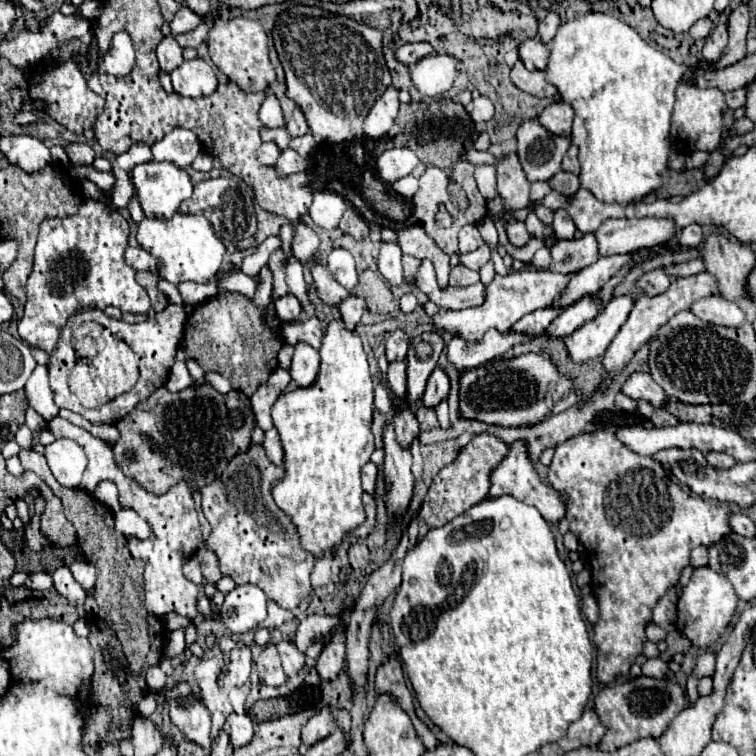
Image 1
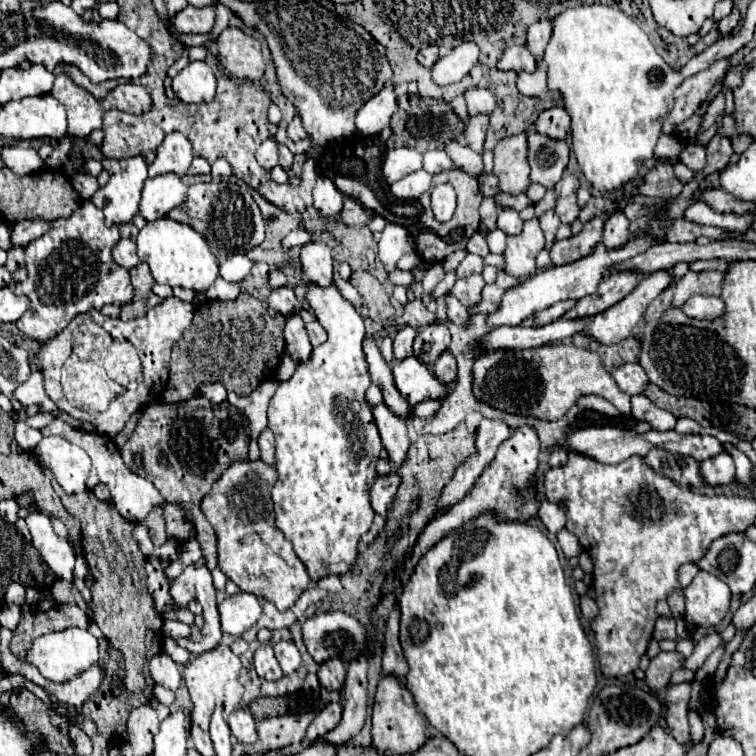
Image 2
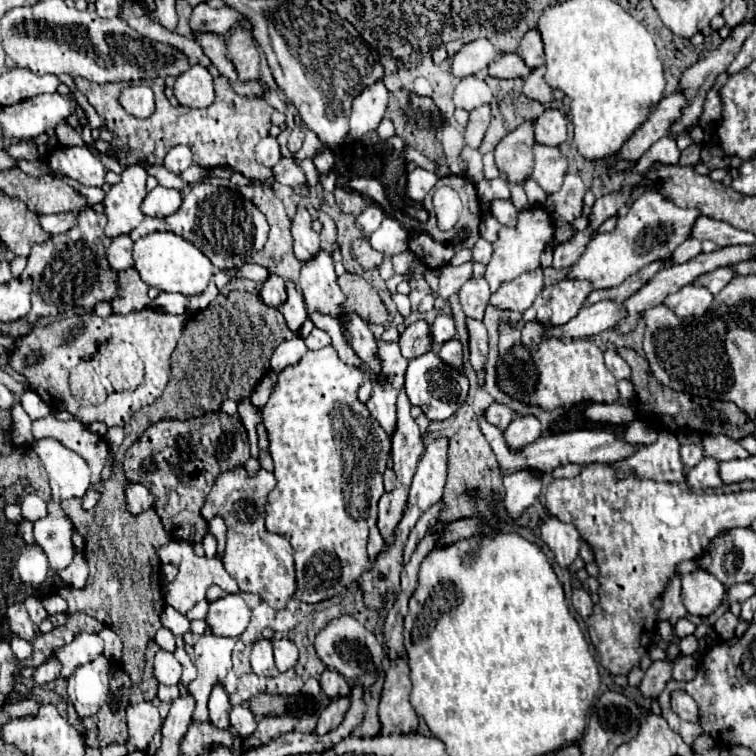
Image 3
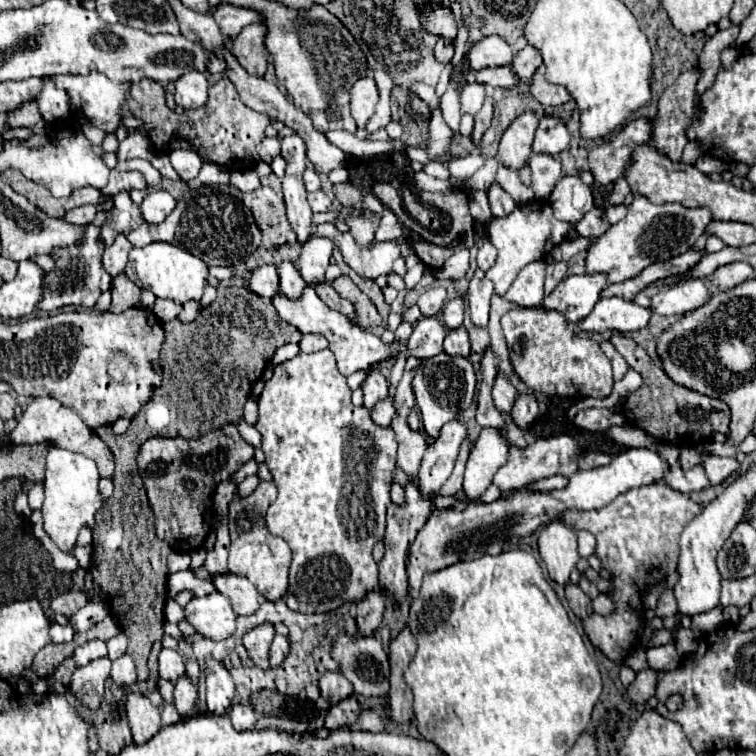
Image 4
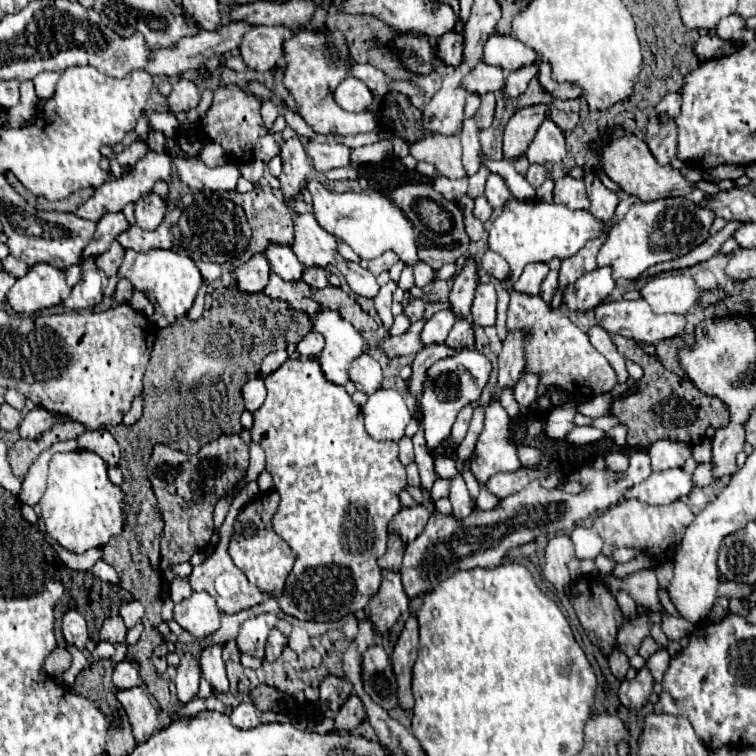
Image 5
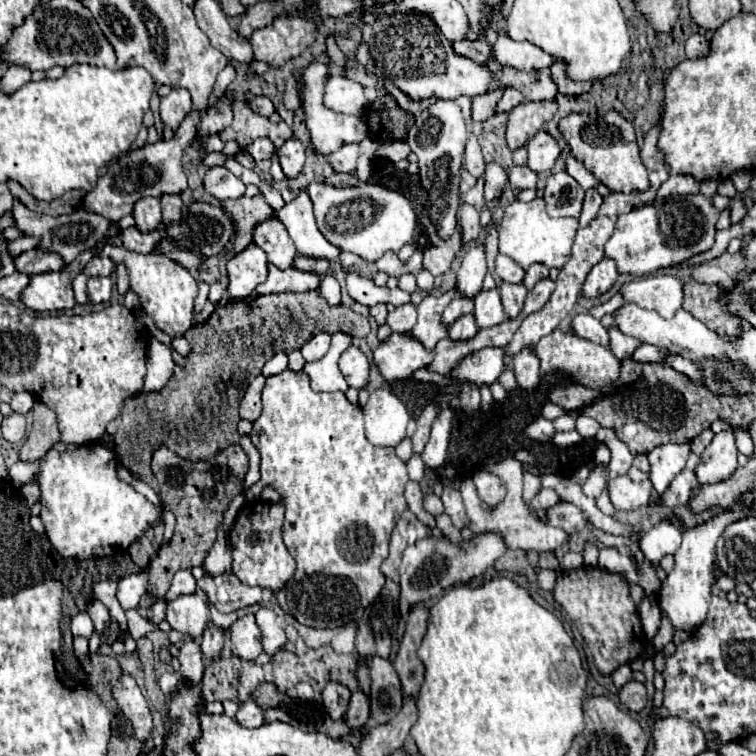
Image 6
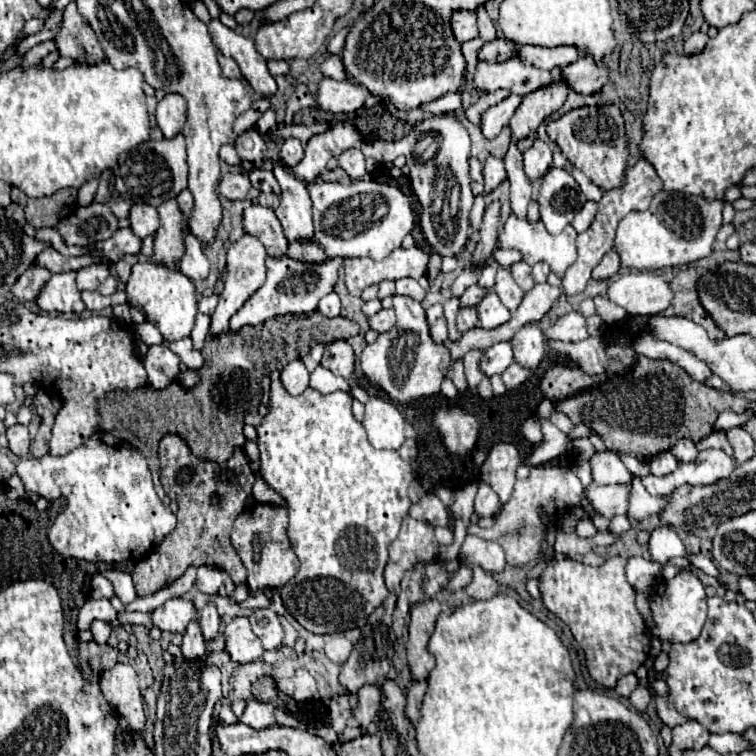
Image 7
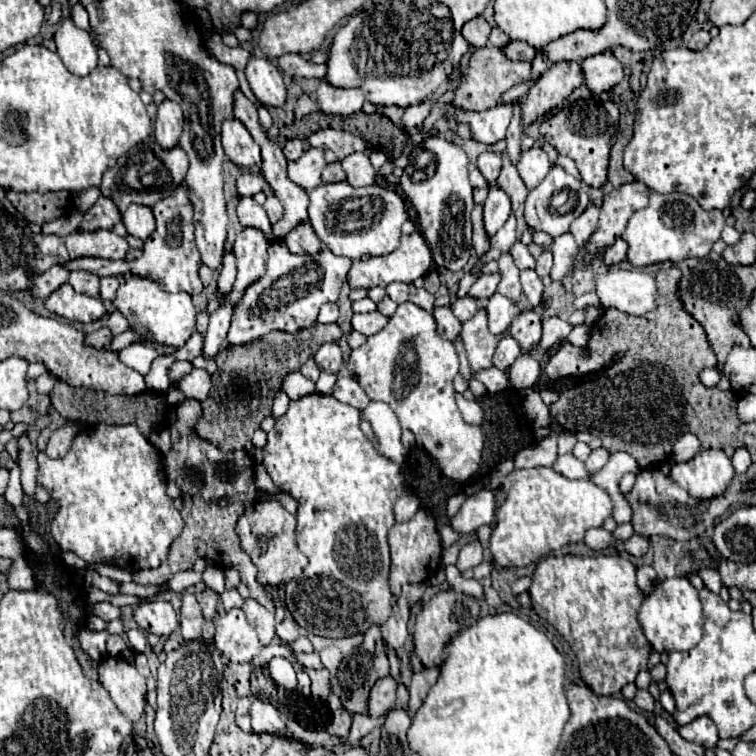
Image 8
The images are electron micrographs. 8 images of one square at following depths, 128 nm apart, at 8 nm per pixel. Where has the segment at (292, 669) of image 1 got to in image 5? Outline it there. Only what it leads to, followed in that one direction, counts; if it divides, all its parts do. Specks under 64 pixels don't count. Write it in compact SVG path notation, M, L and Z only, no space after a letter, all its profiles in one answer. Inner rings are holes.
M272 628L270 636L268 636L268 642L266 642L266 660L274 662L282 654L286 642L288 642L286 636L278 628Z

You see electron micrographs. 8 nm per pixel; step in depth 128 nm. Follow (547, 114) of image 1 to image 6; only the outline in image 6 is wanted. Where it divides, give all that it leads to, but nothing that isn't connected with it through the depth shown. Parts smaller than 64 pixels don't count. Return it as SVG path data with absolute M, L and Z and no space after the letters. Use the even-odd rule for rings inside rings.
M538 132L528 144L528 168L534 170L534 172L546 172L554 166L556 158L560 156L560 148L558 148L558 142L546 134L546 132Z

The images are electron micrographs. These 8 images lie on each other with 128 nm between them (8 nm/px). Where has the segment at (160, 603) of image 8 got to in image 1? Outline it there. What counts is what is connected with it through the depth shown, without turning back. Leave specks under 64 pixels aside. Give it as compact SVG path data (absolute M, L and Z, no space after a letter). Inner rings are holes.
M236 586L230 594L226 594L226 600L220 608L224 626L232 634L244 634L252 628L258 628L266 618L266 602L268 598L258 586Z

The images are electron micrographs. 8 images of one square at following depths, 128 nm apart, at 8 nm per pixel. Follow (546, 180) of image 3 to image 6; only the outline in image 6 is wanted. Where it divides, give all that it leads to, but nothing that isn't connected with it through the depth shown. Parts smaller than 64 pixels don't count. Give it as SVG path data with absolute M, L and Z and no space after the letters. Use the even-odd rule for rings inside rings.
M512 166L508 172L508 182L514 194L526 188L536 188L536 172L532 172L528 166Z

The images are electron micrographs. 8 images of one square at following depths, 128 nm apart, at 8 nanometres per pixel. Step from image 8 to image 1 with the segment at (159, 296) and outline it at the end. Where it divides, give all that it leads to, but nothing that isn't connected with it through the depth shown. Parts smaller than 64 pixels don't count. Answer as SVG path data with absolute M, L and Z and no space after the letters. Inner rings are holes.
M174 214L172 218L144 218L138 224L138 244L150 252L160 268L160 278L172 284L180 282L200 282L206 284L210 282L224 260L224 244L214 236L210 222L204 216L194 216L194 214Z

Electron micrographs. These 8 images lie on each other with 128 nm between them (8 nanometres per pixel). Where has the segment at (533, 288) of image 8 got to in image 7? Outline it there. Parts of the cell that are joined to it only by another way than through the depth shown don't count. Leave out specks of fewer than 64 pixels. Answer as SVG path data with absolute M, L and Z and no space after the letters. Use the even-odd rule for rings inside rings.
M516 262L516 264L512 264L512 266L510 266L510 270L512 270L512 276L514 276L516 284L518 284L524 292L528 292L528 290L532 290L532 288L534 288L534 280L532 280L532 266L528 266L526 262Z

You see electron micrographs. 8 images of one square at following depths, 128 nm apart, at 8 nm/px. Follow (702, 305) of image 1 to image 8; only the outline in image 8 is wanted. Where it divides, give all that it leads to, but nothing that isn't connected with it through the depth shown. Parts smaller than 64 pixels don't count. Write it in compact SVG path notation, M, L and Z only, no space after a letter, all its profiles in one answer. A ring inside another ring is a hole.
M608 268L608 272L594 276L594 286L604 308L616 308L634 316L654 310L654 278L640 270Z

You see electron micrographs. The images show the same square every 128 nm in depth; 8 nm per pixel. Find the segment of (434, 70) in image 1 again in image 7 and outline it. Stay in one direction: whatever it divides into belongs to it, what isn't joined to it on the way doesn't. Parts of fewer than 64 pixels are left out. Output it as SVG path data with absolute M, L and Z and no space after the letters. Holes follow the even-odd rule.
M518 46L518 58L522 62L530 62L542 70L562 70L564 66L572 64L582 56L578 46L556 46L556 48L542 48L542 46Z

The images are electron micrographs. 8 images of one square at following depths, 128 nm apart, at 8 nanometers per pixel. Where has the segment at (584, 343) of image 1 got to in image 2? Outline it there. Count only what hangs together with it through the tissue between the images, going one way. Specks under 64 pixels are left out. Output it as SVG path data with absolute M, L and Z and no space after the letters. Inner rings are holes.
M658 270L652 274L644 274L644 280L638 284L638 288L634 288L634 292L630 292L630 296L626 296L626 300L620 300L618 304L614 304L614 308L608 308L606 312L600 312L594 316L594 320L590 322L590 328L586 328L586 334L590 334L592 338L596 338L602 344L616 344L616 342L632 336L634 330L640 326L648 304L656 296L660 296L660 292L664 292L670 284L674 284L672 270Z

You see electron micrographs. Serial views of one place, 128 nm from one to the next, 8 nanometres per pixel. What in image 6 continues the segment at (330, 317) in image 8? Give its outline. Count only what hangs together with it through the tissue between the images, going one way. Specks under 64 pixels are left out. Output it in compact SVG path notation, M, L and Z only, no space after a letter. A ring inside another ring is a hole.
M326 274L326 276L322 278L322 284L320 284L318 292L320 292L320 296L322 296L330 306L338 306L338 304L340 304L340 286L338 286L338 282L336 282L334 276Z

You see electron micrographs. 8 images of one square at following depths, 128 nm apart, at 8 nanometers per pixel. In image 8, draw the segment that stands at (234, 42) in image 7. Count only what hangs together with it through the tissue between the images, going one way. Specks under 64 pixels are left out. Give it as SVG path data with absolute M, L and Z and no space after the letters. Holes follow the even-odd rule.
M252 56L246 66L246 78L252 88L252 94L262 106L280 108L286 104L286 86L280 70L268 58Z

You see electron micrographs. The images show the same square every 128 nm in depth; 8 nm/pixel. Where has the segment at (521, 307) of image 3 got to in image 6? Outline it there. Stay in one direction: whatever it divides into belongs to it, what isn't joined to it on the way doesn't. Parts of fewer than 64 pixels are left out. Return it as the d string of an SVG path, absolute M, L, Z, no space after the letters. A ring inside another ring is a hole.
M532 264L528 270L526 270L526 280L524 280L524 286L530 290L534 288L534 284L542 278L548 278L548 268L544 264Z

